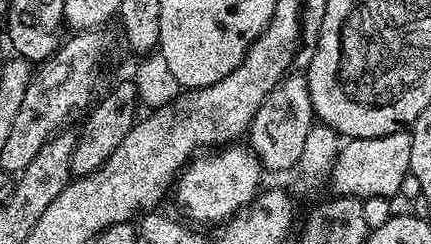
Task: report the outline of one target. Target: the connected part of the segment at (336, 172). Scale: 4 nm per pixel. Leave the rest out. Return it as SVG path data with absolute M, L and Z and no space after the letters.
M407 132L386 134L380 138L353 138L340 149L335 165L329 171L336 195L360 200L391 198L409 178L411 169L411 135Z

